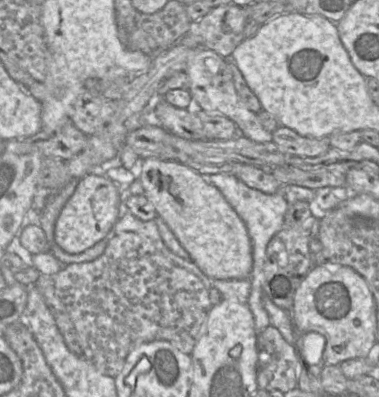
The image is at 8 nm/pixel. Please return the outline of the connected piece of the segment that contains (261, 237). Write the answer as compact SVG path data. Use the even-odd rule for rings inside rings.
M213 173L205 175L204 177L206 177L209 183L220 190L227 202L246 225L252 242L253 256L253 266L250 275L251 292L248 299L248 306L253 314L256 330L262 331L270 326L269 315L262 301L264 294L264 263L267 245L272 237L284 227L284 216L288 205L296 201L306 201L309 204L316 201L315 190L298 185L285 184L282 185L282 188L276 193L266 194L247 186L232 173Z

